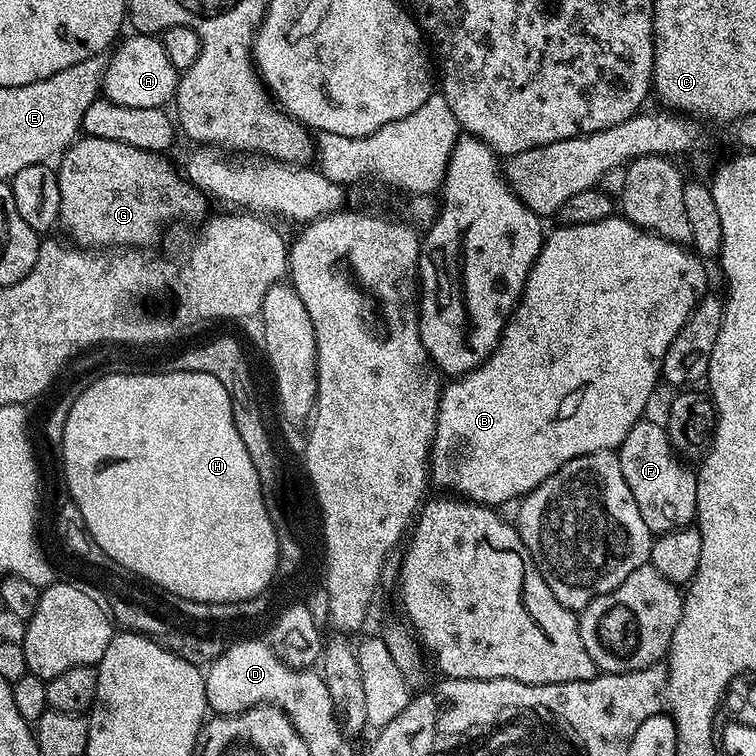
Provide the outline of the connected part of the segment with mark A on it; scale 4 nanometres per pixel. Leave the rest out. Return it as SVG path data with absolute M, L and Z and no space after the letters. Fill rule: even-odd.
M152 34L131 35L125 35L111 49L108 68L104 72L103 99L118 106L164 108L171 105L176 95L178 73L174 66L170 66L170 58L166 58L162 42Z

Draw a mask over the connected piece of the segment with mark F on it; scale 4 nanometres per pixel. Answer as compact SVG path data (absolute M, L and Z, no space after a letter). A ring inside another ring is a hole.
M641 418L626 434L620 444L618 455L622 466L622 478L638 502L642 522L654 534L672 532L675 528L687 528L696 519L696 472L688 469L673 448L668 429L656 420Z

